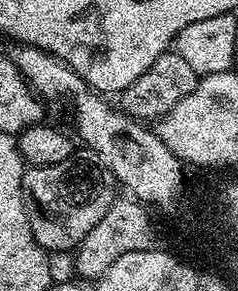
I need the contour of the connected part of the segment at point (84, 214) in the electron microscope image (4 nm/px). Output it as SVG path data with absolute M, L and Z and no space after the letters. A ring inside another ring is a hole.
M75 150L64 162L56 162L56 166L30 166L22 174L22 190L27 212L30 214L30 229L41 248L47 253L66 252L77 249L82 240L108 214L108 210L114 205L116 199L116 181L114 175L108 171L96 153L89 150Z

